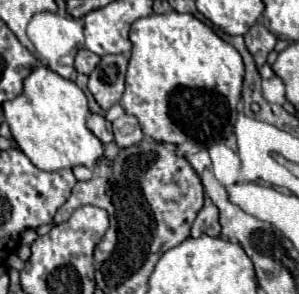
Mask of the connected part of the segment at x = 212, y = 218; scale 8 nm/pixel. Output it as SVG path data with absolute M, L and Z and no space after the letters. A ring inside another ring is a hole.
M206 201L204 207L200 209L194 225L192 225L192 235L200 237L200 235L210 235L210 237L218 237L220 235L220 223L218 223L218 209Z

